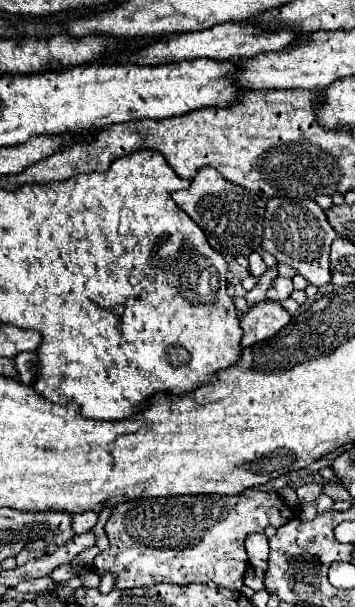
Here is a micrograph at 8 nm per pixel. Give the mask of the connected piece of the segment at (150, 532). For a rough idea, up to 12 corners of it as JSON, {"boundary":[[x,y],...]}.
{"boundary":[[276,492],[132,500],[96,570],[116,588],[242,590],[244,540],[296,516]]}

